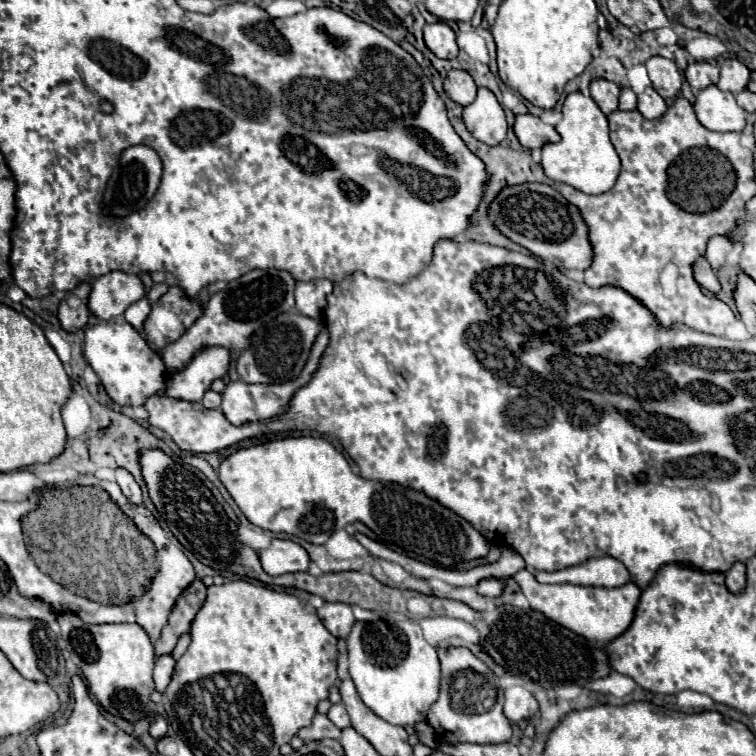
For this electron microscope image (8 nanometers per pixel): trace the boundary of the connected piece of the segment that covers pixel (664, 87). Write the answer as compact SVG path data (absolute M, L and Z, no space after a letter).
M652 56L644 64L648 68L648 76L652 80L652 88L662 96L662 98L674 98L680 92L682 86L682 74L678 72L674 60L662 58L662 56Z

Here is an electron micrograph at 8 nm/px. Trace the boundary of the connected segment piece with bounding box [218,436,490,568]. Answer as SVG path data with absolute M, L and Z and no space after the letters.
M286 436L286 438L274 438L264 444L256 444L250 448L242 448L222 460L218 476L238 508L244 512L244 516L258 528L270 530L274 534L294 534L302 540L308 540L312 544L324 544L330 536L330 532L344 528L352 522L366 524L382 544L390 548L406 550L408 554L416 554L414 558L426 564L436 564L444 568L456 568L462 562L476 560L488 554L490 542L464 518L442 506L440 502L432 500L424 492L406 488L396 482L376 482L366 480L350 470L350 464L338 452L330 442L324 438L314 436Z

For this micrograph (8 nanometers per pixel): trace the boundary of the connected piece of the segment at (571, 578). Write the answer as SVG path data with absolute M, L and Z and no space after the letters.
M598 556L582 562L580 566L564 568L558 572L542 572L532 570L534 578L538 582L546 584L580 584L580 586L604 586L604 588L616 588L624 586L630 580L630 572L626 566L612 558L612 556Z

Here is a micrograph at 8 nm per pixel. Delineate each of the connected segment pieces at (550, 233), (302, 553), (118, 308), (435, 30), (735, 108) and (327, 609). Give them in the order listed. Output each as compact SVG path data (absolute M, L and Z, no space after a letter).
M532 182L504 188L490 206L490 218L504 236L562 270L586 270L592 264L594 252L580 210L552 186Z
M272 540L270 548L260 552L262 568L270 576L280 576L288 572L308 572L310 556L308 552L292 540Z
M110 272L92 282L88 308L100 320L118 318L136 300L144 298L146 290L138 276L126 272Z
M446 22L426 24L424 26L424 42L438 58L456 58L458 56L456 34Z
M708 86L698 92L694 110L698 122L716 132L742 132L746 126L746 110L736 104L732 92L722 92L718 86Z
M326 602L318 610L318 616L320 616L322 624L330 630L330 634L334 634L336 638L346 638L350 634L352 624L356 622L356 618L352 614L352 606L340 604L340 602Z

